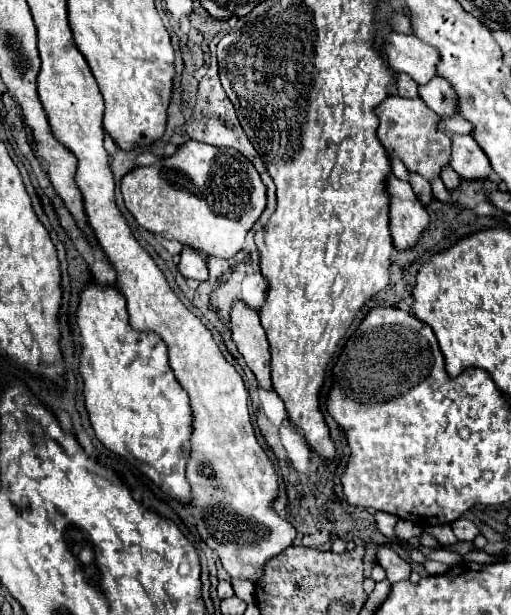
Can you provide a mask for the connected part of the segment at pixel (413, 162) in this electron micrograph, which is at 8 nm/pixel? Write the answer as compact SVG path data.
M398 95L388 96L375 109L380 127L378 127L378 139L388 151L390 157L400 159L410 173L418 173L424 179L432 181L440 175L440 171L450 165L450 151L452 141L446 133L440 133L438 123L440 117L430 111L422 99L409 99Z

